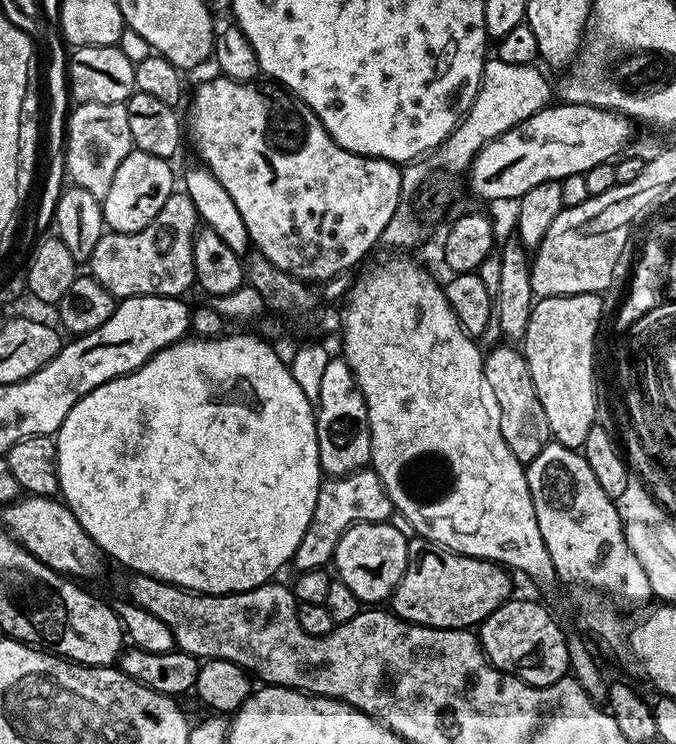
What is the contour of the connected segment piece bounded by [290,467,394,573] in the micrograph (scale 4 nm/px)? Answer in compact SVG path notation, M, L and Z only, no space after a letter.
M371 467L360 469L358 472L351 472L349 476L334 476L325 479L318 490L318 502L314 502L314 514L310 518L310 526L306 526L306 534L302 534L302 542L298 542L298 550L294 550L290 561L291 567L296 567L297 573L306 570L322 568L333 563L336 547L346 534L355 524L383 524L389 519L388 515L393 515L394 509L390 498L384 489L384 483L378 478L378 474L372 471Z

